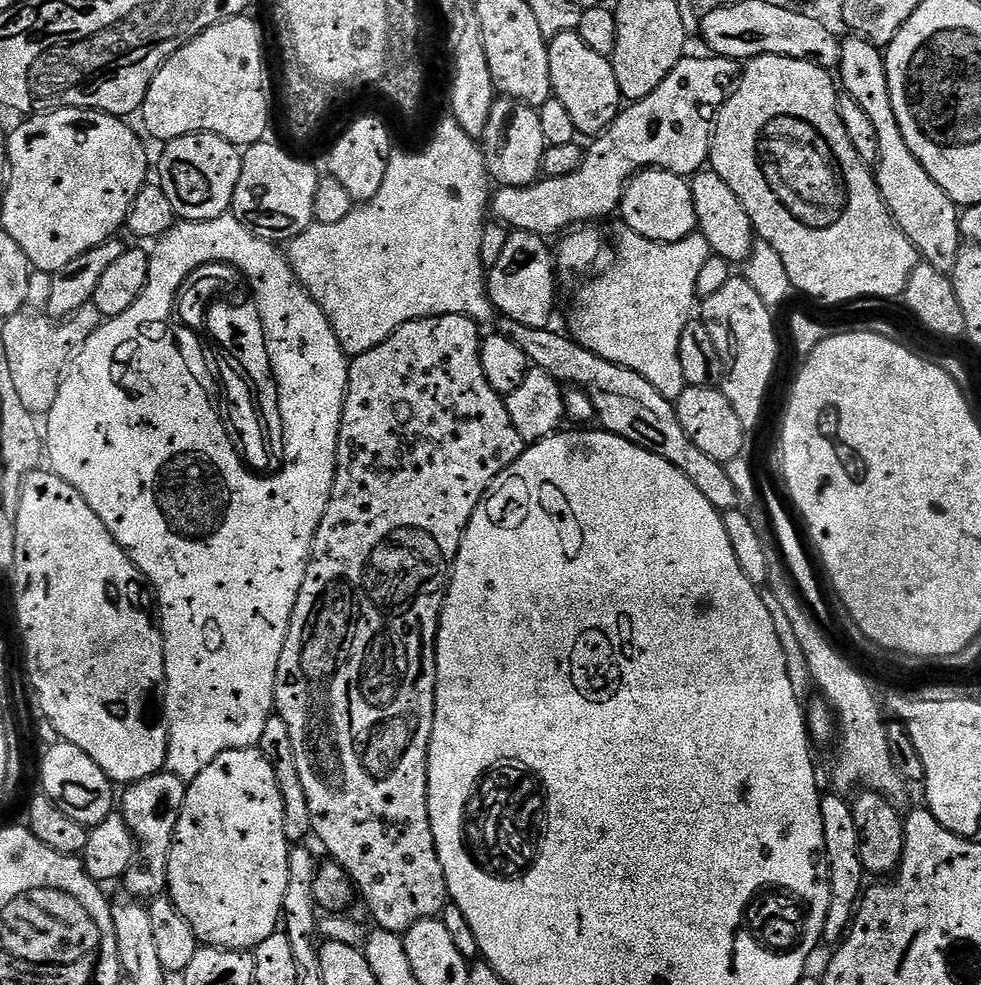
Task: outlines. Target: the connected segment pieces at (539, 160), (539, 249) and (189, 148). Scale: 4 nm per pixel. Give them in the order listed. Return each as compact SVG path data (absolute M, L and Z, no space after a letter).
M497 99L490 110L489 124L485 128L482 147L484 150L484 160L488 164L488 175L495 183L497 180L497 185L505 188L525 188L527 184L535 184L542 176L544 149L546 147L539 111L520 100Z
M513 231L497 264L487 269L488 296L492 300L493 309L503 319L531 328L546 328L553 323L551 320L552 311L556 308L558 269L553 249L548 249L548 244L549 241L538 234Z
M195 132L167 141L163 148L158 183L181 221L213 220L231 209L234 190L242 174L242 152L237 145L213 132Z

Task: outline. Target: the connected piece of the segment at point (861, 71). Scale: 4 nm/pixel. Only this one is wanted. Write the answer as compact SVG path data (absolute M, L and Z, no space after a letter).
M845 39L841 43L838 80L846 95L854 98L862 110L866 110L874 126L880 151L874 165L878 190L896 224L920 253L921 261L934 266L934 270L951 274L962 247L958 206L948 197L946 190L942 190L942 186L938 186L938 182L926 174L922 162L910 154L910 146L906 146L906 138L902 138L902 130L898 126L898 118L894 118L894 106L890 102L884 52L869 40L848 39L852 40Z

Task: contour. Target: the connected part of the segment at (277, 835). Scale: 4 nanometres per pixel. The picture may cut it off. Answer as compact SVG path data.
M259 747L223 752L188 784L168 859L167 895L178 906L182 918L190 922L201 945L254 950L281 927L286 882L290 882L289 851L282 790L278 790L271 759Z

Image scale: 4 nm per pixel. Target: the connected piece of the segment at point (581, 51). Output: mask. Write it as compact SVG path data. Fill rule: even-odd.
M579 31L563 32L548 40L548 57L550 58L550 82L552 83L552 95L562 106L566 106L570 118L574 121L577 133L581 137L595 138L601 132L605 132L614 122L614 118L622 110L622 97L618 90L618 78L614 78L612 61L602 54L594 54L586 42L582 42Z

